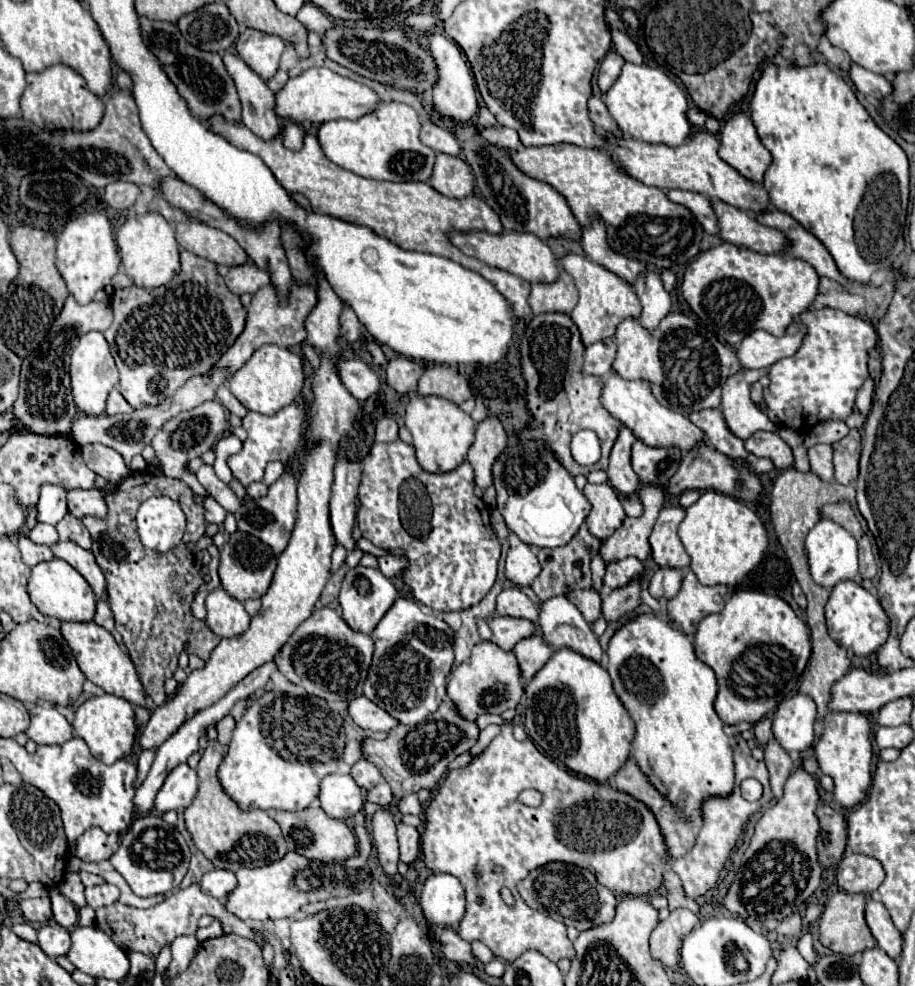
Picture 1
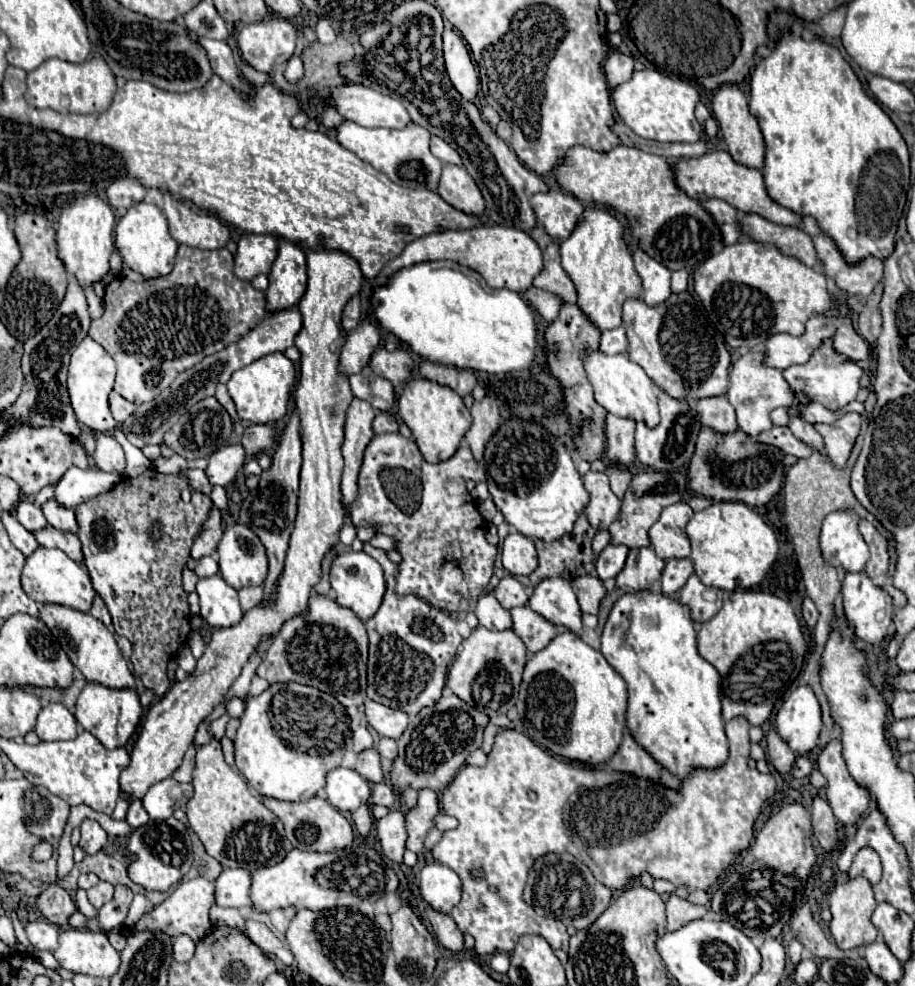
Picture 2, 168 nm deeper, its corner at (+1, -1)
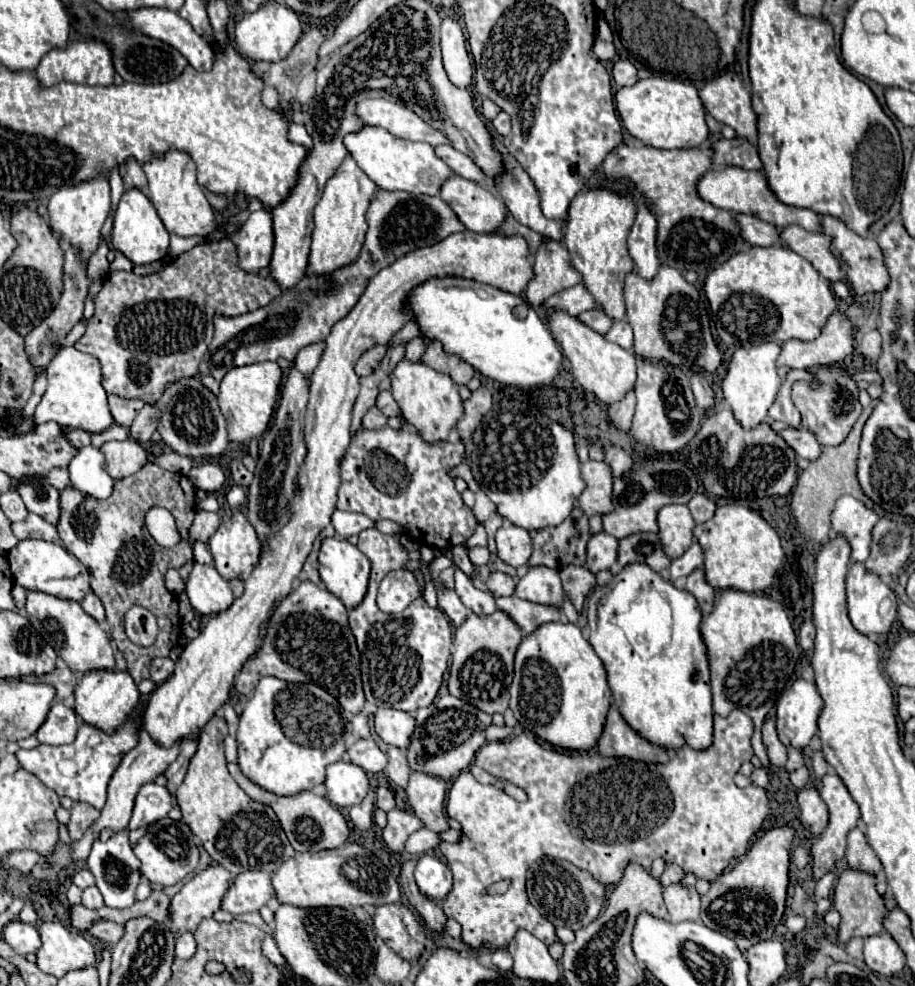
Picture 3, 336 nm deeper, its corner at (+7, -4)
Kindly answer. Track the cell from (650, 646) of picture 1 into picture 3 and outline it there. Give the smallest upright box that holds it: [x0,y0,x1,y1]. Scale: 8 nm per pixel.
[587,562,713,750]

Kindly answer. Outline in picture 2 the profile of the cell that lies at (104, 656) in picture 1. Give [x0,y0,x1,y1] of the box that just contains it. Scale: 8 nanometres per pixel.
[41,605,135,689]

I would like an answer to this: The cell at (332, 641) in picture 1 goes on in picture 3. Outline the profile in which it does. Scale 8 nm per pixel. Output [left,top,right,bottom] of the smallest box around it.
[235,580,365,712]

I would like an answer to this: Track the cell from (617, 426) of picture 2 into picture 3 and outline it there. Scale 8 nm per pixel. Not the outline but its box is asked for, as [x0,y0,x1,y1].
[609,390,635,432]

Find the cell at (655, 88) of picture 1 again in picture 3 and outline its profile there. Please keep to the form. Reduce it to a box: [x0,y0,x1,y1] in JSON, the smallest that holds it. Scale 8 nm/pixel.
[615,76,709,150]

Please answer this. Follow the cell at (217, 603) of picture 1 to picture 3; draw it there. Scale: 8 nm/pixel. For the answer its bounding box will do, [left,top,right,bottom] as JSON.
[187,564,233,616]

